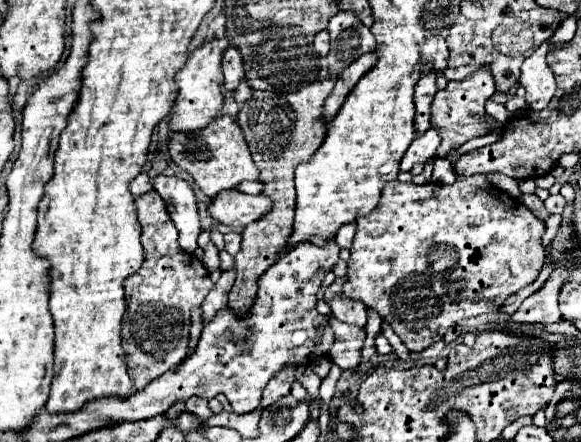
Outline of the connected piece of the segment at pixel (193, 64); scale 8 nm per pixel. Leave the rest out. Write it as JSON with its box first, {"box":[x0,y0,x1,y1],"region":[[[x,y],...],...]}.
{"box":[168,37,230,135],"region":[[[214,37],[212,41],[202,41],[202,45],[188,55],[186,65],[176,73],[178,93],[176,93],[176,101],[172,107],[172,117],[168,121],[170,135],[200,131],[202,127],[210,125],[218,117],[218,113],[222,113],[222,107],[224,107],[222,53],[228,47],[230,47],[230,41],[226,37],[224,39]]]}

